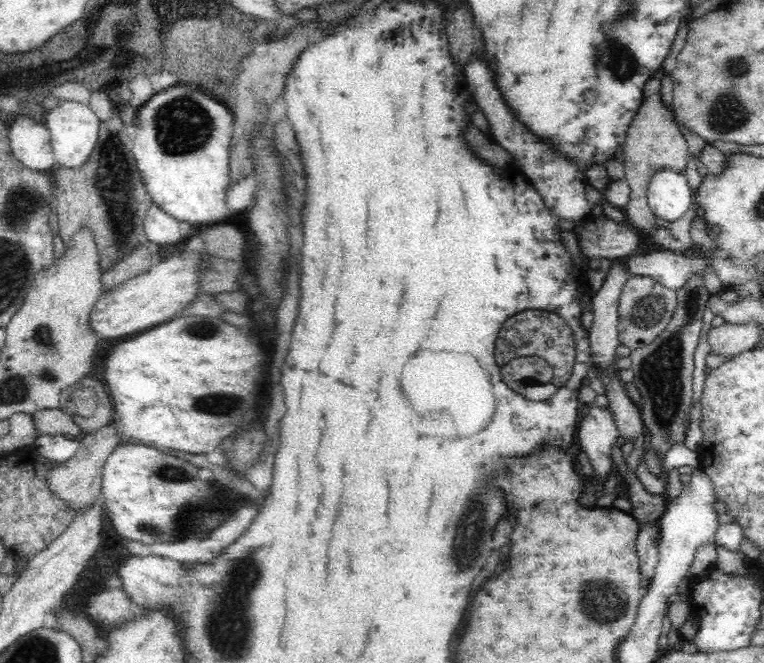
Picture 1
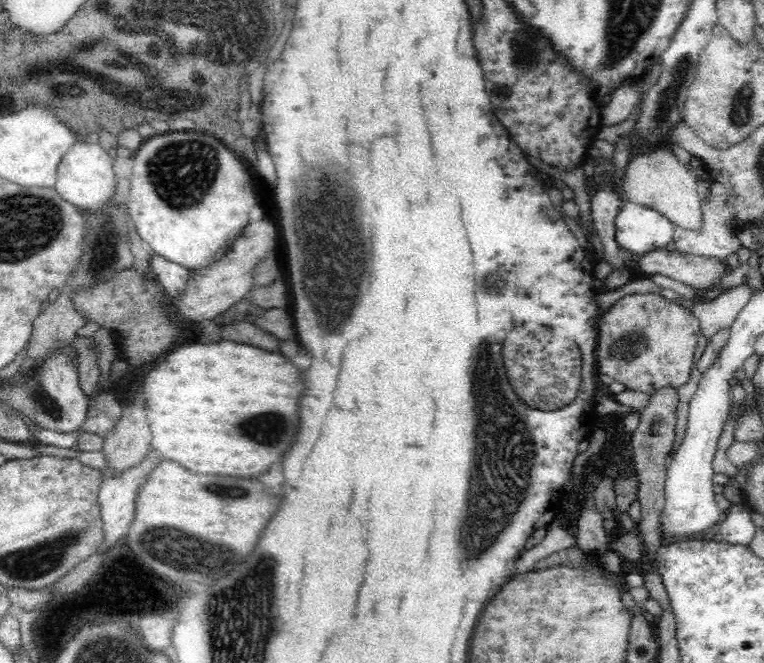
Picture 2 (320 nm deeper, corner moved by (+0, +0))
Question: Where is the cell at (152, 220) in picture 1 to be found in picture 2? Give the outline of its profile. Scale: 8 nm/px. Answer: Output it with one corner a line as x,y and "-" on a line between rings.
152,254
152,257
149,259
149,267
154,279
172,297
181,295
187,289
185,284
188,282
188,278
190,278
190,273
182,266
177,266
177,264
165,260
158,254

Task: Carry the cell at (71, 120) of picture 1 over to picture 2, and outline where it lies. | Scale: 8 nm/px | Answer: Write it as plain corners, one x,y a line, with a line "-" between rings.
75,142
64,155
64,158
61,158
54,188
60,198
72,203
80,211
94,211
96,206
100,210
116,191
117,179
112,166
113,159
104,152
101,146

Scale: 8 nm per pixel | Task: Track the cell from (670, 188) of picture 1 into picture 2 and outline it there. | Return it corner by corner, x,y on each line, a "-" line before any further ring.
624,202
614,220
618,247
635,259
665,249
673,240
674,225
650,207

